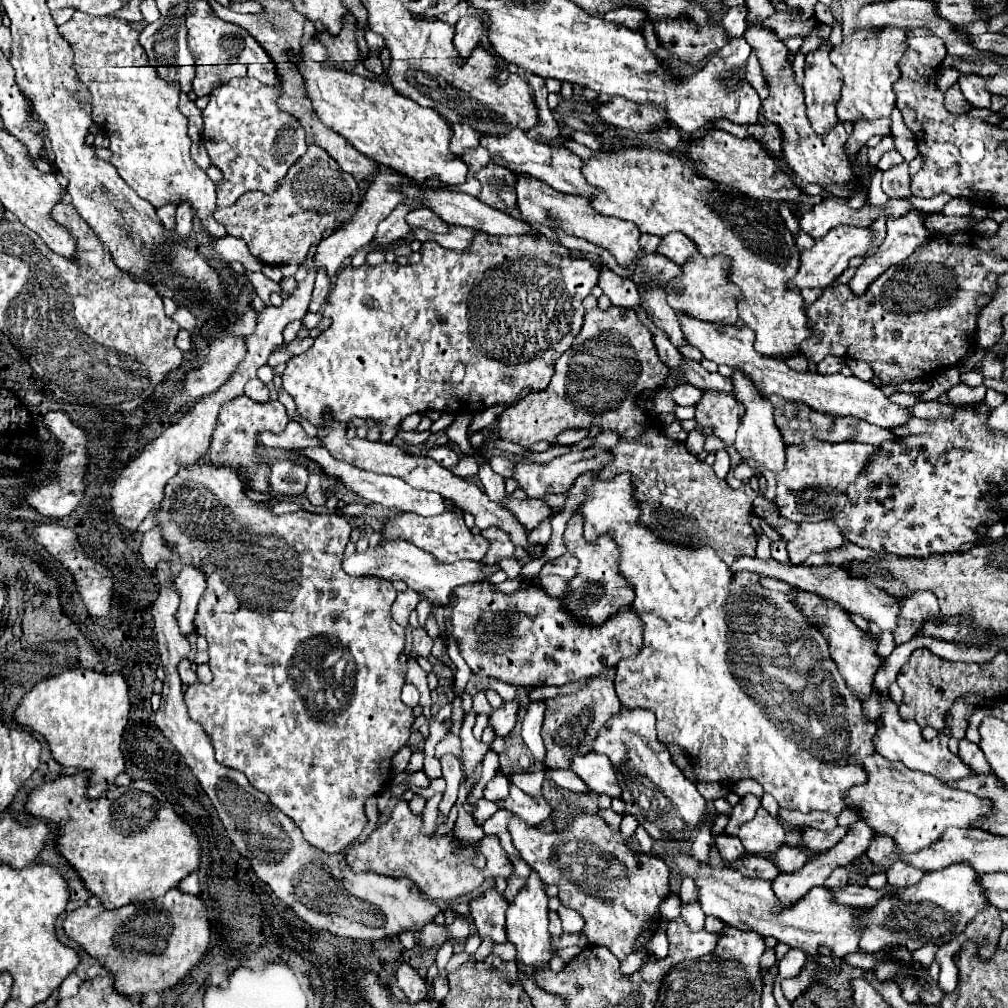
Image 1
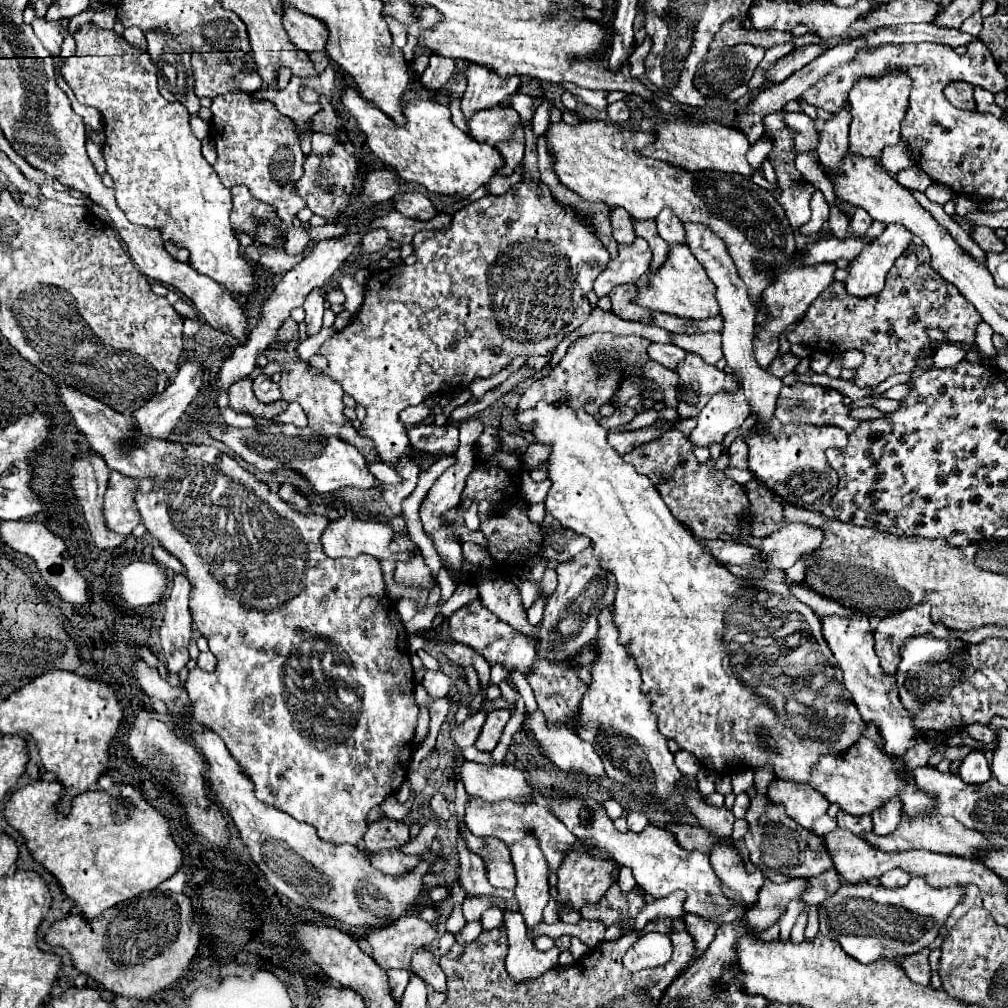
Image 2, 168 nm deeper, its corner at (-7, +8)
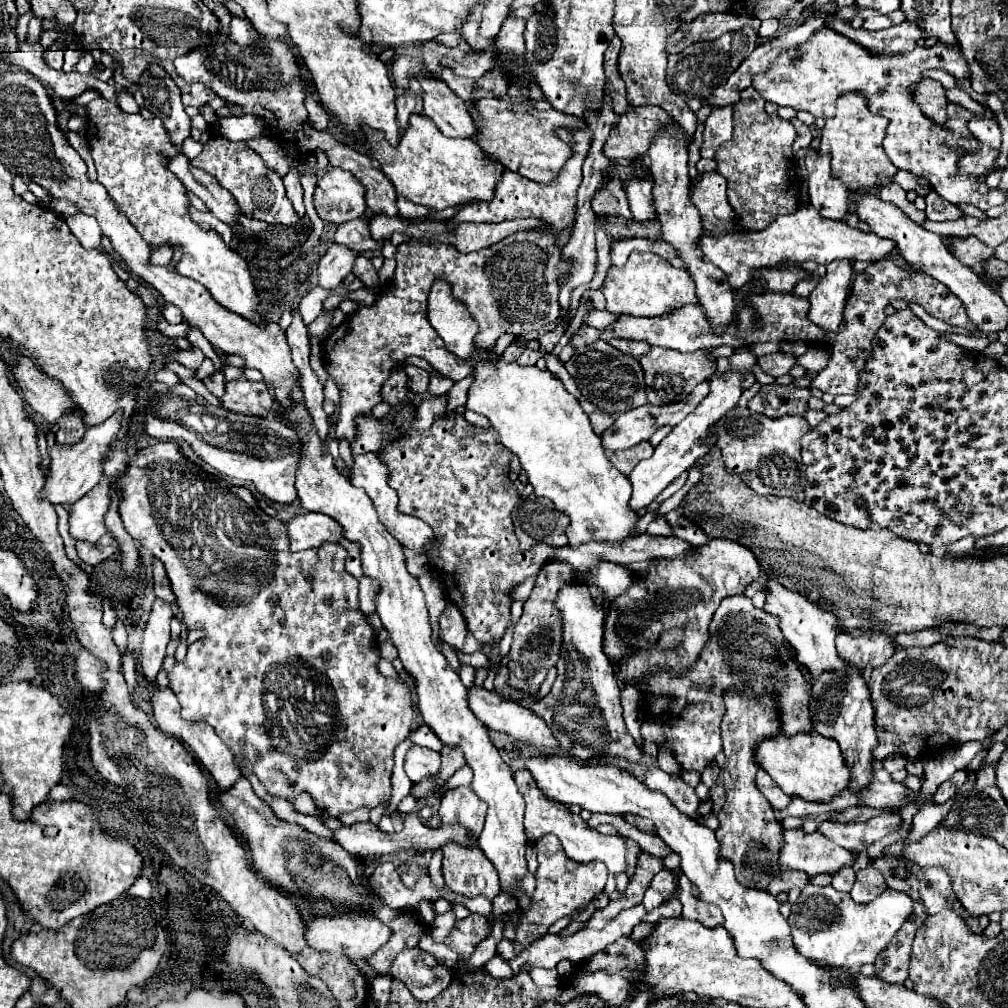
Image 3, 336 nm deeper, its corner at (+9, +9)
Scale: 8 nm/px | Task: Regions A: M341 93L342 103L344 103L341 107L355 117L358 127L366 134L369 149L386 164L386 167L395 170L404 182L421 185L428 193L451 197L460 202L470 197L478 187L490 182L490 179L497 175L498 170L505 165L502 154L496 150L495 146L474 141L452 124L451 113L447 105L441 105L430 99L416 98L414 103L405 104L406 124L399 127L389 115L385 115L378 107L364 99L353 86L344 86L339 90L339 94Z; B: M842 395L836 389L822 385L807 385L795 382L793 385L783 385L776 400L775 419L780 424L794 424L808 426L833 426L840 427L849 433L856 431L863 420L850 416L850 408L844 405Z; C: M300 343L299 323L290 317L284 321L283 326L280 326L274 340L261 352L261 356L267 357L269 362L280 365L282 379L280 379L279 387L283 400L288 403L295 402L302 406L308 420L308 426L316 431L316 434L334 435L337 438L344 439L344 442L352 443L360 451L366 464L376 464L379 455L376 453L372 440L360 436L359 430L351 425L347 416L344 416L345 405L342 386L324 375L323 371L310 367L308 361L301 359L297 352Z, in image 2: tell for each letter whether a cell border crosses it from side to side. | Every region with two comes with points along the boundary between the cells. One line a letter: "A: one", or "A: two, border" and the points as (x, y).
A: one
B: one
C: one

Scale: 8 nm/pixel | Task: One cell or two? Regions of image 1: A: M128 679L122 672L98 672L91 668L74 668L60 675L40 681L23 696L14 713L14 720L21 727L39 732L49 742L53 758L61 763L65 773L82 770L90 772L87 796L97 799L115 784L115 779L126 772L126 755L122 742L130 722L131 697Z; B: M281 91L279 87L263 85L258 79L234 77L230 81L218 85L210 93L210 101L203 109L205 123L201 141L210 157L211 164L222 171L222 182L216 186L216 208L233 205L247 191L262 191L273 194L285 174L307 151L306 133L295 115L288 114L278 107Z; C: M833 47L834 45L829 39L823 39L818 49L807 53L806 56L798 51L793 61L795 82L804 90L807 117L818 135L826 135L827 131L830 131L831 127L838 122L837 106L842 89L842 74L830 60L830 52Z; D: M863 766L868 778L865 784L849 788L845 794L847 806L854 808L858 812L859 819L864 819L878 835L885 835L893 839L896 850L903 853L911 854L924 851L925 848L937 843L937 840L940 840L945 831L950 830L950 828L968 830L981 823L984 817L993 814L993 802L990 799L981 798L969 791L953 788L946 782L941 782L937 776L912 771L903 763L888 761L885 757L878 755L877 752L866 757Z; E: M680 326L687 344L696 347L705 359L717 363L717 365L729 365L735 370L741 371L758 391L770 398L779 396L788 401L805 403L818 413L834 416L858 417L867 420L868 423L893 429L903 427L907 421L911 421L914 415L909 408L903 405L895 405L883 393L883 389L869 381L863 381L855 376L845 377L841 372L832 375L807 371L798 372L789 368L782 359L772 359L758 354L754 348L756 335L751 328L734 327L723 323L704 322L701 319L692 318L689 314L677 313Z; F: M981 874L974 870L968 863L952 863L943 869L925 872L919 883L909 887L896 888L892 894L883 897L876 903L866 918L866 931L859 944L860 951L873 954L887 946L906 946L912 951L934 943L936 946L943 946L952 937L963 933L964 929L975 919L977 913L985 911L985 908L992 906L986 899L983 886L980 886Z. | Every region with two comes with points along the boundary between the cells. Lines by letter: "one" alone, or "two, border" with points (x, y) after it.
A: one
B: one
C: two, border (806, 56), (802, 79), (803, 88)
D: one
E: one
F: one

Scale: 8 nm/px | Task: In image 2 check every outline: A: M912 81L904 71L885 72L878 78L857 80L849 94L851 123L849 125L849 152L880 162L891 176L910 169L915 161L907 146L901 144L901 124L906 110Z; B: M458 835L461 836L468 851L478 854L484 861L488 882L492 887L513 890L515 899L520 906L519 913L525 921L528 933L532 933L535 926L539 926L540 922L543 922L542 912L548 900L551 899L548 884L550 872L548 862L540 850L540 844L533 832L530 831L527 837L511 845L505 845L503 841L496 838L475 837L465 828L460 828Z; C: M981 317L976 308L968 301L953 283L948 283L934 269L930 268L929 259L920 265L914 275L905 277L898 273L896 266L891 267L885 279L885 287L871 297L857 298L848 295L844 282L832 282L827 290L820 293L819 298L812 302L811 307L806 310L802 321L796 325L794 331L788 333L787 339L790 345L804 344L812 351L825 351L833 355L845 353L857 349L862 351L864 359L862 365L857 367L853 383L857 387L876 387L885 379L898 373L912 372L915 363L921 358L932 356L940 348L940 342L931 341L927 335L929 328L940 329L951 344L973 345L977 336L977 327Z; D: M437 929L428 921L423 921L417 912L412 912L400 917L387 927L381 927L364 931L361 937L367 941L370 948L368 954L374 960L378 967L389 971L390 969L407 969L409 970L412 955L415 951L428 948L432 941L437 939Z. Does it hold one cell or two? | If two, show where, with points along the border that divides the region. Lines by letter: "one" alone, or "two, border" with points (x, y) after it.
A: two, border (900, 144), (887, 146), (882, 151), (879, 161)
B: two, border (507, 845), (516, 880), (513, 890)
C: one
D: one

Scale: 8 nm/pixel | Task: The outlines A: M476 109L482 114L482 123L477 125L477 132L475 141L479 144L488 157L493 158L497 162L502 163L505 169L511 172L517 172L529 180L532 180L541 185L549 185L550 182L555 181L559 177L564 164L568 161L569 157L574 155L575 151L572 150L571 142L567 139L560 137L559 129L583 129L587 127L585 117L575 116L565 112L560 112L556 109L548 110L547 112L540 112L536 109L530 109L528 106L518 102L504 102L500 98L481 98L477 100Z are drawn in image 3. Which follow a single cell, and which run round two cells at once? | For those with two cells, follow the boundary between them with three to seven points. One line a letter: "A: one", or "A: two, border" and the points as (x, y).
A: one

